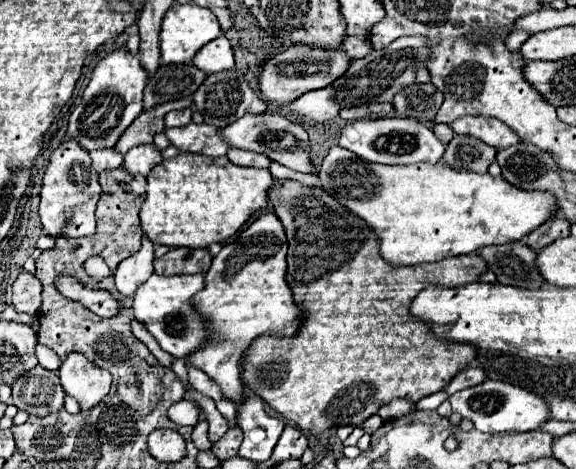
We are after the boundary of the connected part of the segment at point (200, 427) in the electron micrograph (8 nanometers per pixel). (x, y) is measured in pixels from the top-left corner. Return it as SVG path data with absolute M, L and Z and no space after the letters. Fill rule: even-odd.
M200 421L200 423L194 427L194 431L192 431L192 441L194 441L194 445L196 445L198 449L210 449L210 447L212 447L212 443L210 443L210 439L208 439L208 423L206 423L206 421Z

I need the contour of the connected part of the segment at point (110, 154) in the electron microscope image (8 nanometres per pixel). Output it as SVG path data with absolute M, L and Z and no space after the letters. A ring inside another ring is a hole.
M108 149L108 151L92 151L90 153L92 157L92 165L94 165L94 171L96 173L102 173L102 171L108 171L108 169L118 169L124 161L122 155L116 155L114 149Z

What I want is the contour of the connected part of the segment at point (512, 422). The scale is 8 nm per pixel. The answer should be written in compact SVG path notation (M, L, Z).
M486 379L474 387L462 389L450 397L452 411L460 413L464 419L470 419L474 427L482 433L512 433L512 431L532 431L538 429L544 421L548 421L548 405L538 395L524 391L516 385L508 385L504 381Z

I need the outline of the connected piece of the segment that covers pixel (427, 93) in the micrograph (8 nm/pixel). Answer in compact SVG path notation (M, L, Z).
M414 83L408 91L400 91L400 95L396 95L392 105L398 117L414 117L428 123L436 117L442 105L442 93L432 83Z

